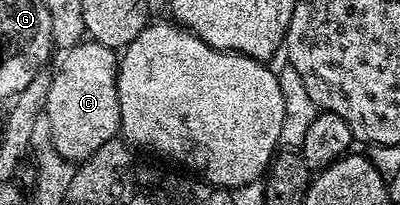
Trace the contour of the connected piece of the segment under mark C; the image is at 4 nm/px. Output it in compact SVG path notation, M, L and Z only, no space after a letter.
M95 40L79 42L65 51L63 58L66 59L62 67L50 78L44 117L50 123L55 151L66 158L85 160L105 142L115 141L119 133L122 124L118 103L120 58L111 47Z

